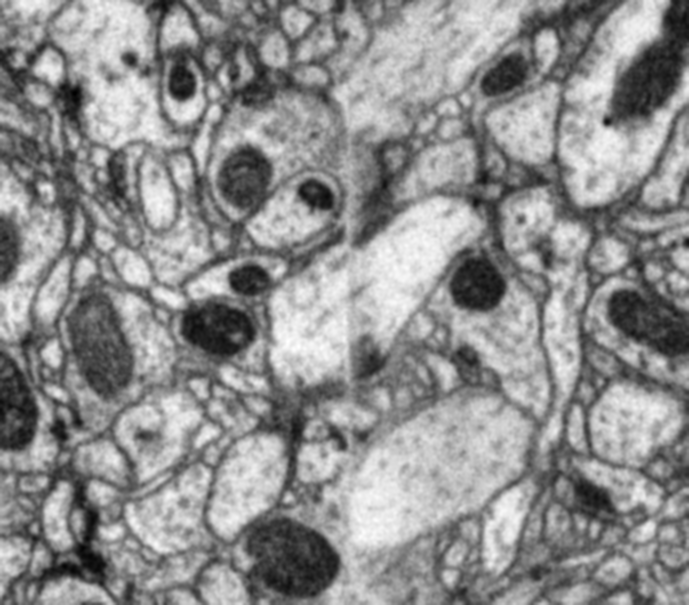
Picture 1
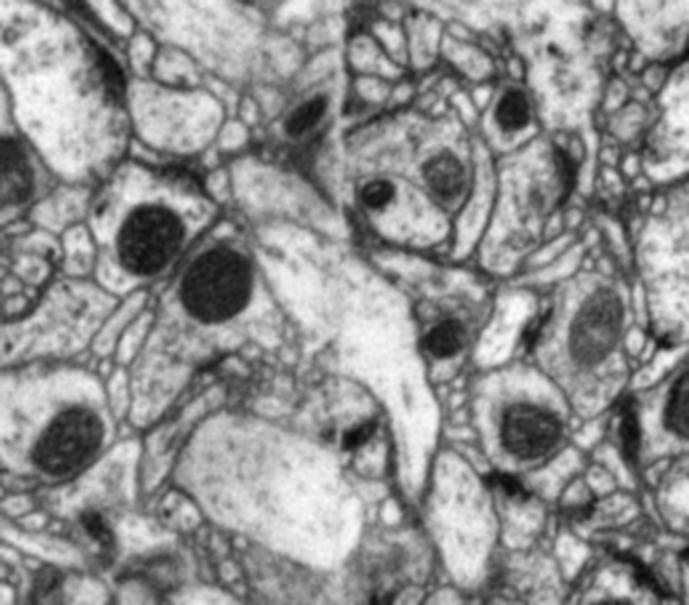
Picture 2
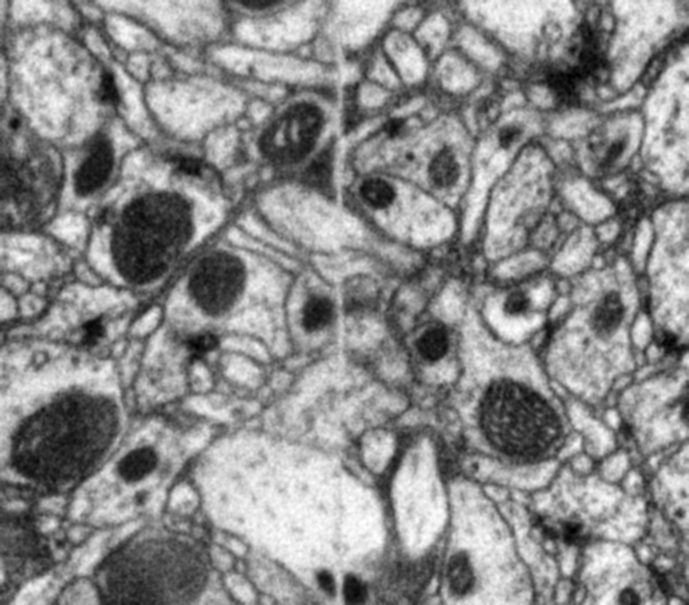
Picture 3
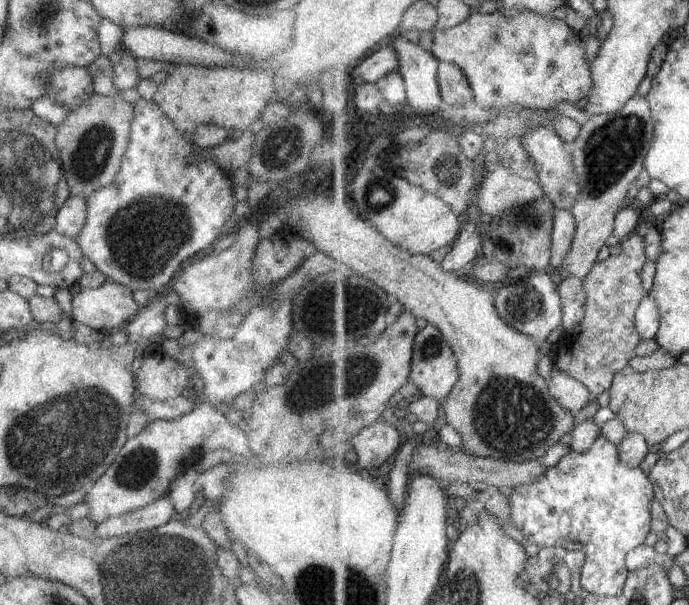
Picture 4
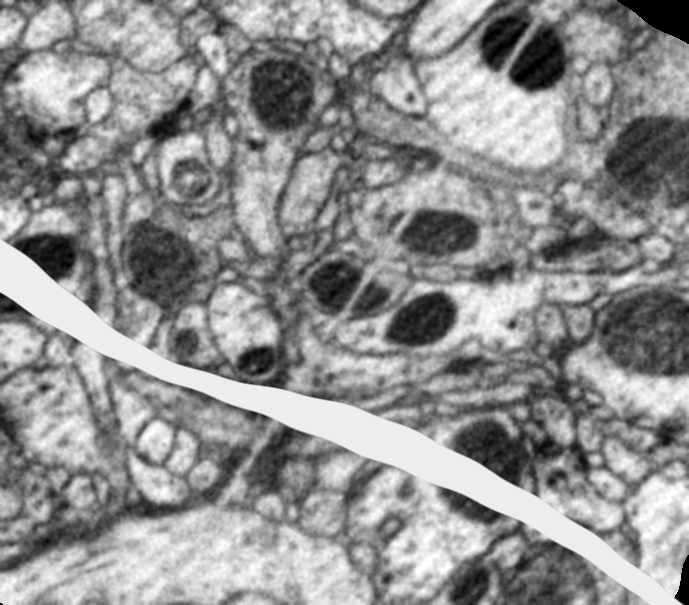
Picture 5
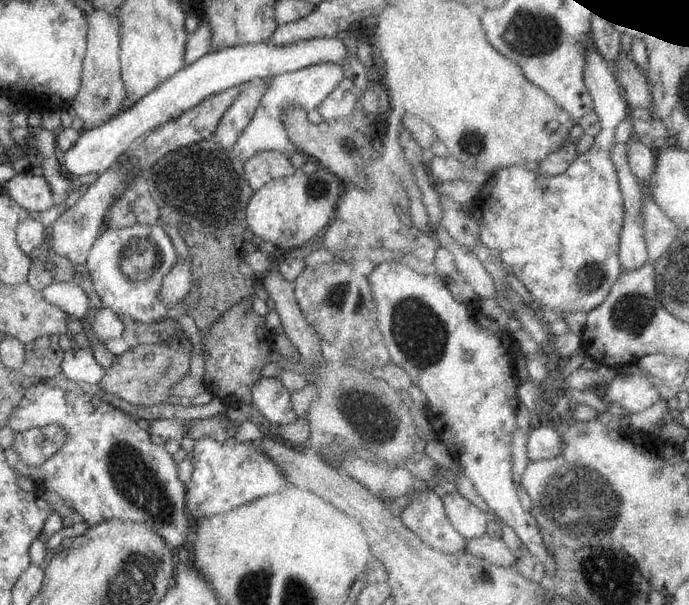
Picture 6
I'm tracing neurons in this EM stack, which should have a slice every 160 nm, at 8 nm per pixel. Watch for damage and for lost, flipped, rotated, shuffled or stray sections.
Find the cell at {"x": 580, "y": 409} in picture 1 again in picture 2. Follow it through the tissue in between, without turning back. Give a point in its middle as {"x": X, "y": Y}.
{"x": 116, "y": 388}

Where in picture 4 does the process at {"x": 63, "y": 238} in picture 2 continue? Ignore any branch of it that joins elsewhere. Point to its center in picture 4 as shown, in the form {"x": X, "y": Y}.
{"x": 69, "y": 220}

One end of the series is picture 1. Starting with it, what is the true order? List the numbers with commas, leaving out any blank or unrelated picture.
1, 2, 3, 4, 5, 6

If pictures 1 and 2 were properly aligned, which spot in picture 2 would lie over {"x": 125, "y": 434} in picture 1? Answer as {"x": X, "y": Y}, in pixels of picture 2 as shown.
{"x": 563, "y": 434}

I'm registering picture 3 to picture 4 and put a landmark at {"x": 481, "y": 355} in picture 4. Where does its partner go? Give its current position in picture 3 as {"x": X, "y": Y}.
{"x": 481, "y": 355}

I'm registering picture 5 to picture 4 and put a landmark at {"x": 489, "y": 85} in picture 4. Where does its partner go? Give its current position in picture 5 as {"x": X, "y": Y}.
{"x": 100, "y": 410}

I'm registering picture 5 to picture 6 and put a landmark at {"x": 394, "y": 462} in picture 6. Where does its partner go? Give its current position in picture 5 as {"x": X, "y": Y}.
{"x": 502, "y": 221}

